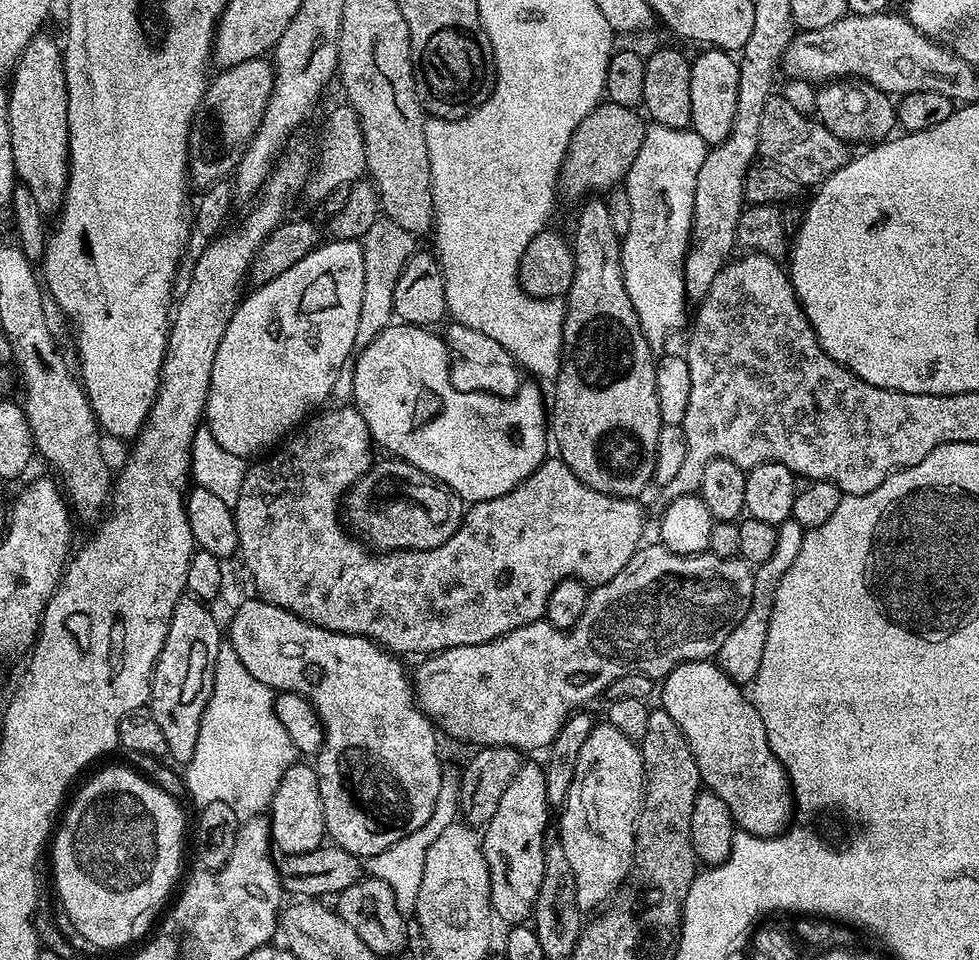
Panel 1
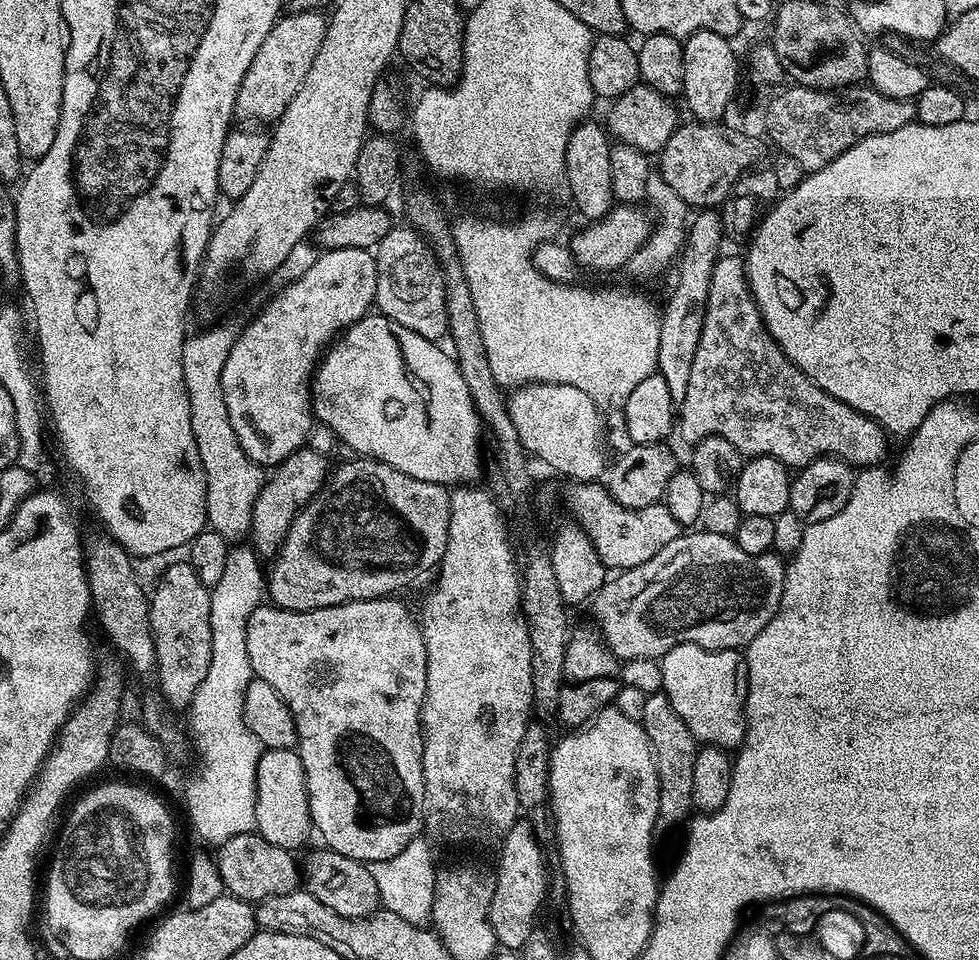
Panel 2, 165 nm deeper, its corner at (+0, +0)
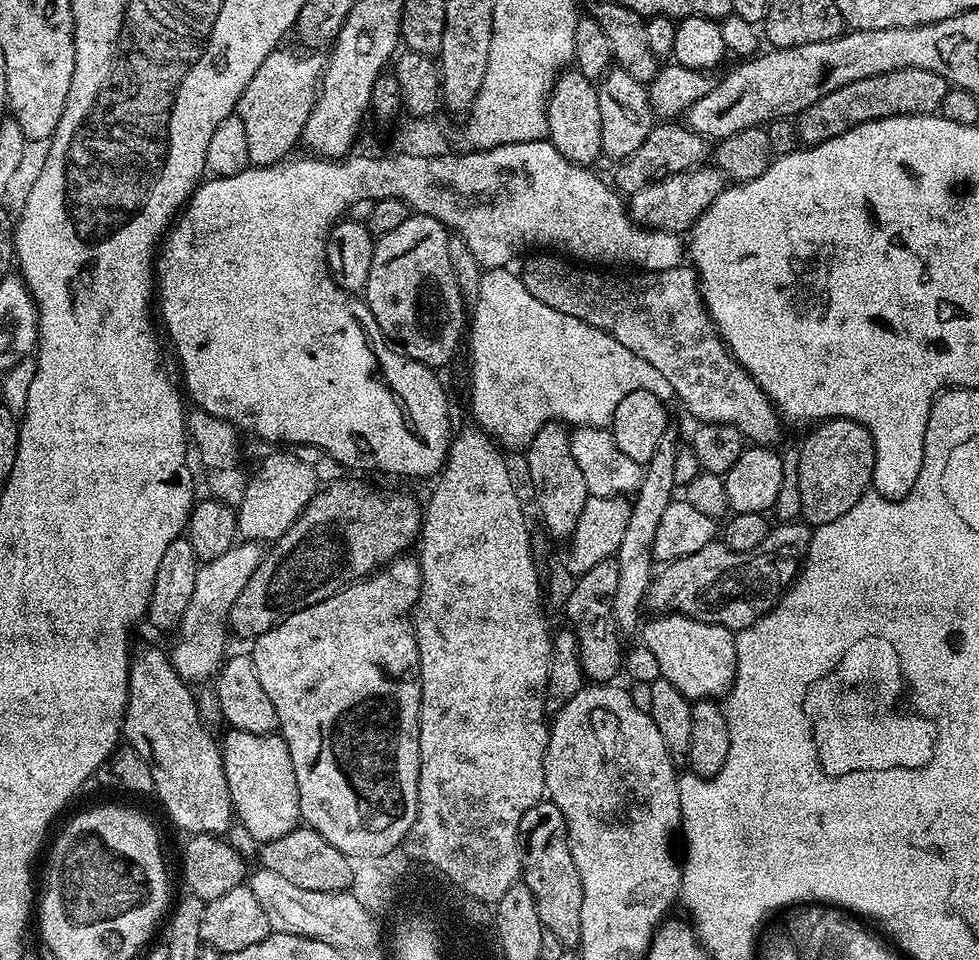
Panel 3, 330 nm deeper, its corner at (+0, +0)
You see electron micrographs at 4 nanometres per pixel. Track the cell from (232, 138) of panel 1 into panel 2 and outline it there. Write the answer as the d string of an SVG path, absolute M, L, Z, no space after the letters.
M316 10L281 15L270 34L266 34L262 46L258 46L258 54L254 54L254 62L250 62L246 78L242 78L236 99L235 119L255 122L260 126L268 126L279 120L286 106L290 106L290 98L298 94L298 86L306 82L306 74L310 74L310 66L314 66L314 58L318 58L318 50L322 47L322 38L327 29L327 19Z

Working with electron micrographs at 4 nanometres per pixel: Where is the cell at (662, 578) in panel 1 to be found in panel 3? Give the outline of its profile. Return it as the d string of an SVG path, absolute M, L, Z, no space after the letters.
M780 522L752 552L735 552L722 542L702 546L686 558L665 563L652 577L646 597L656 610L675 610L691 620L739 630L762 618L780 602L808 555L812 528L804 522Z

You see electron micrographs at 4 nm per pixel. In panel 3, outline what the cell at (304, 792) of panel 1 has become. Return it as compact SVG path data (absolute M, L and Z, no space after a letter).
M228 730L225 733L224 740L222 736L224 773L232 799L232 811L239 827L245 828L260 844L270 842L274 838L282 838L282 834L290 834L290 830L301 827L298 782L294 778L294 762L290 762L290 750L286 746L284 737L279 734L263 736L235 730Z

